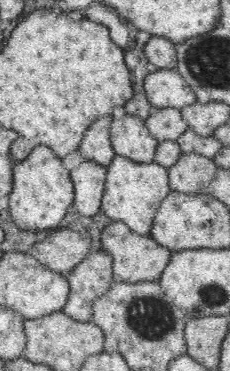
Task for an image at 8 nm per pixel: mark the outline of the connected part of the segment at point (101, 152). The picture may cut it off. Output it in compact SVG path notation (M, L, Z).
M112 115L99 117L98 120L90 124L78 147L85 159L93 160L94 163L101 164L105 168L116 157L116 153L110 145L110 124L112 121Z

